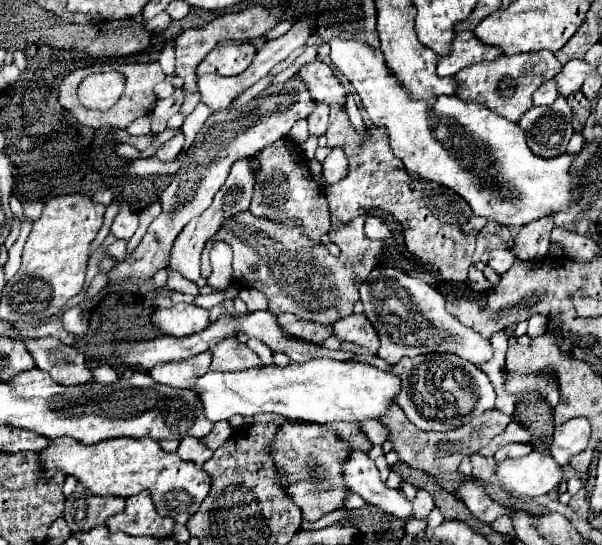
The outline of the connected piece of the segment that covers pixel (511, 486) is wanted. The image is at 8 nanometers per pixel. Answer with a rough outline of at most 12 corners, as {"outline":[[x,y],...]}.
{"outline":[[533,450],[495,464],[507,492],[541,496],[557,488],[563,470]]}

